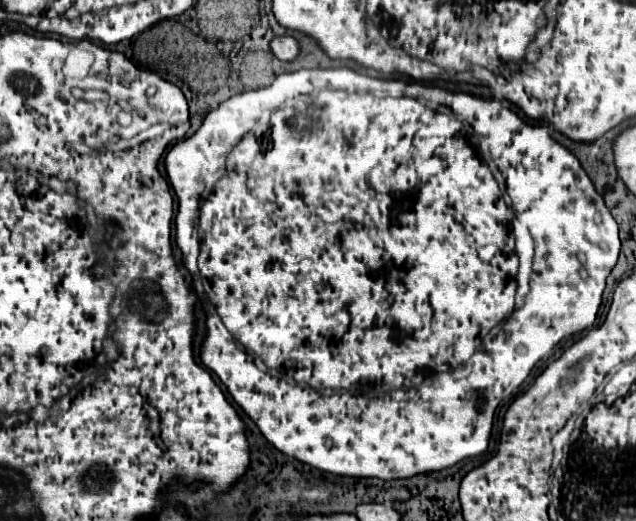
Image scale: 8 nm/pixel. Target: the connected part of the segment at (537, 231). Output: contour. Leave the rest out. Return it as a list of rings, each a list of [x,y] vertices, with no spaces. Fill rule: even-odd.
[[[347,67],[284,72],[276,76],[276,80],[266,88],[240,92],[224,100],[218,108],[206,114],[202,126],[190,138],[182,138],[170,148],[170,152],[164,158],[164,168],[170,186],[178,196],[176,244],[182,252],[182,264],[190,274],[200,272],[200,278],[206,284],[206,296],[212,302],[211,304],[207,298],[204,300],[206,336],[200,346],[202,364],[220,378],[234,402],[250,416],[250,420],[258,426],[262,436],[276,450],[304,464],[310,464],[316,470],[330,472],[336,476],[400,480],[412,478],[416,474],[444,470],[460,460],[485,453],[490,442],[492,420],[500,402],[519,392],[526,380],[530,379],[530,373],[536,363],[549,357],[554,346],[564,336],[594,326],[606,278],[610,276],[620,254],[619,226],[614,222],[610,210],[606,208],[602,196],[596,192],[592,180],[582,170],[578,158],[560,142],[556,142],[546,126],[526,124],[516,116],[516,112],[502,106],[498,98],[482,98],[470,92],[452,92],[448,88],[428,86],[412,80],[367,77]],[[420,98],[428,104],[444,104],[452,110],[452,114],[438,112],[426,106]],[[474,132],[480,132],[490,144],[492,158],[502,176],[506,178],[506,192],[512,198],[512,208],[506,206],[500,192],[500,184],[494,178],[488,164],[484,162],[478,144],[474,142]],[[514,214],[528,226],[536,246],[530,294],[526,296],[524,308],[520,310],[514,310],[514,296],[518,288],[518,252],[516,238],[512,232]],[[254,356],[264,362],[264,368],[258,368],[254,364]],[[378,390],[382,390],[382,406],[370,406],[374,398],[368,396]]]

